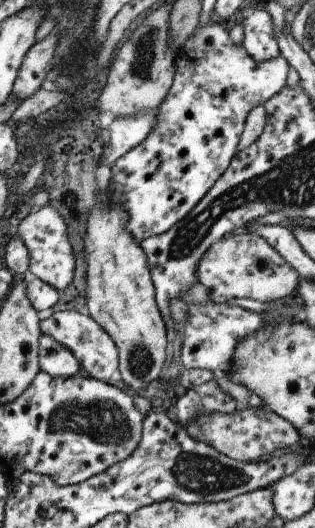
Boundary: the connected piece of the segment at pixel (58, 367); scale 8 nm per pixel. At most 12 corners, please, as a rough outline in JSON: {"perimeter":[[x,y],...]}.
{"perimeter":[[44,334],[42,372],[65,378],[81,366],[73,351]]}

